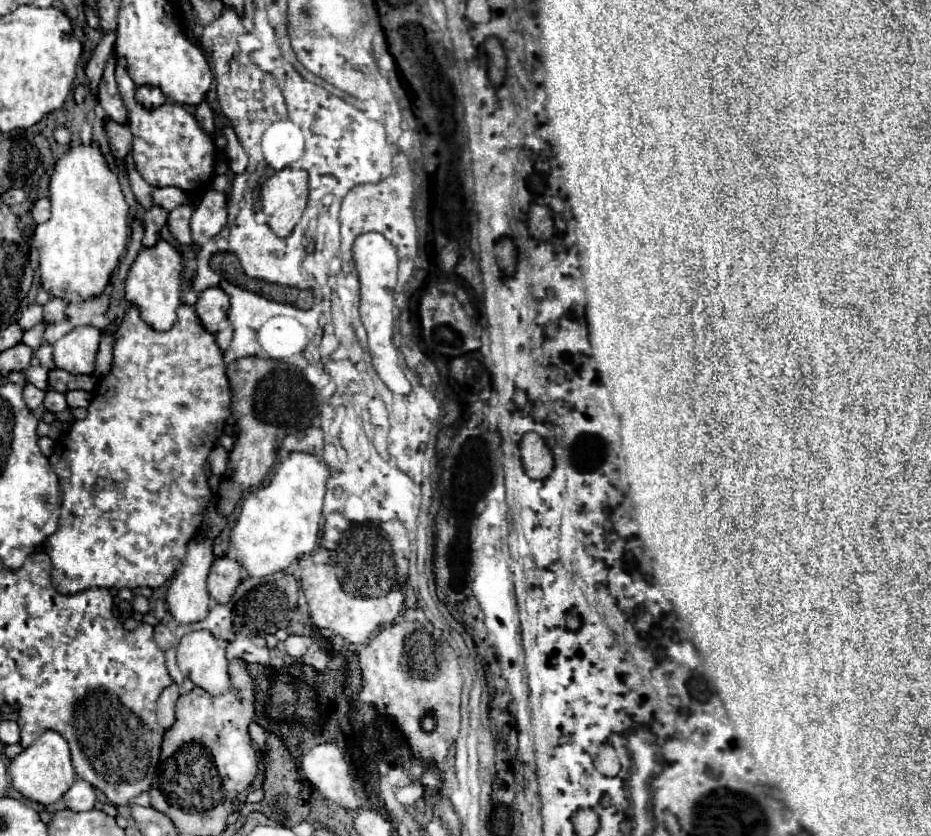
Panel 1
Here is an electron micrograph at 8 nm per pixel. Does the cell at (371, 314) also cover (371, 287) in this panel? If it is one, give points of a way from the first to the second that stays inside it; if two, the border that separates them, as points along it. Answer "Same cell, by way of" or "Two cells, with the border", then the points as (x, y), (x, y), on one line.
Same cell, by way of (385, 306)

